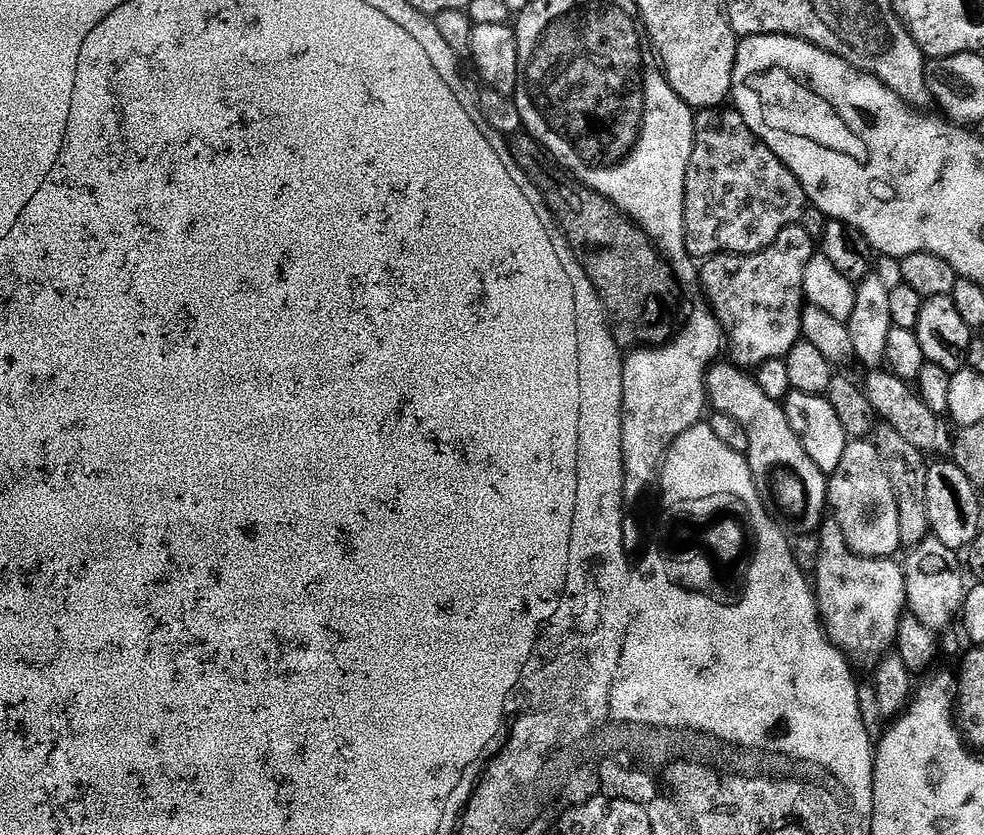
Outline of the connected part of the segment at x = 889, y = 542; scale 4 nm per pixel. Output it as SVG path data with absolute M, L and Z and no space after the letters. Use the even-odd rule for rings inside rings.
M868 438L853 439L838 462L838 470L826 480L826 504L832 508L835 527L842 530L849 548L858 556L892 558L902 548L899 532L898 502L879 454Z

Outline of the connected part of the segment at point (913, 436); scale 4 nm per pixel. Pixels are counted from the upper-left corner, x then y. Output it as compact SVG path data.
M872 370L868 374L869 376L862 380L862 387L868 395L870 406L883 423L893 427L928 458L944 458L947 457L944 456L947 452L949 455L953 451L953 429L947 423L944 425L944 420L927 408L908 380L899 378L891 370Z

